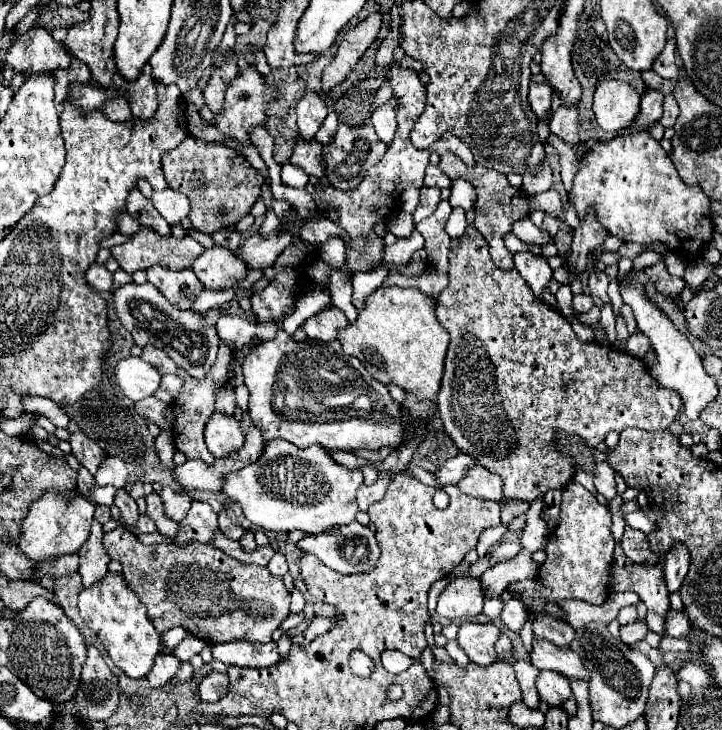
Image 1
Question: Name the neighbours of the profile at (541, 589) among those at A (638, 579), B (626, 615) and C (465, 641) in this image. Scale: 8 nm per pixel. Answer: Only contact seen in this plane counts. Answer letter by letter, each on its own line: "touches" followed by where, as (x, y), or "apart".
A: touches (609, 579)
B: apart
C: apart

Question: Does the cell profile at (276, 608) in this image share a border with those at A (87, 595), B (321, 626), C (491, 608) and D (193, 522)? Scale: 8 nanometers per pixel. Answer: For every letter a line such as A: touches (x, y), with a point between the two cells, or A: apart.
A: touches (143, 603)
B: apart
C: apart
D: touches (190, 543)

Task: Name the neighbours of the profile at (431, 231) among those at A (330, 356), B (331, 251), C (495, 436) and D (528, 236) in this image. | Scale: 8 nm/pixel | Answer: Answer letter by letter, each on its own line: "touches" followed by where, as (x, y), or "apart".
A: apart
B: apart
C: touches (447, 258)
D: apart

